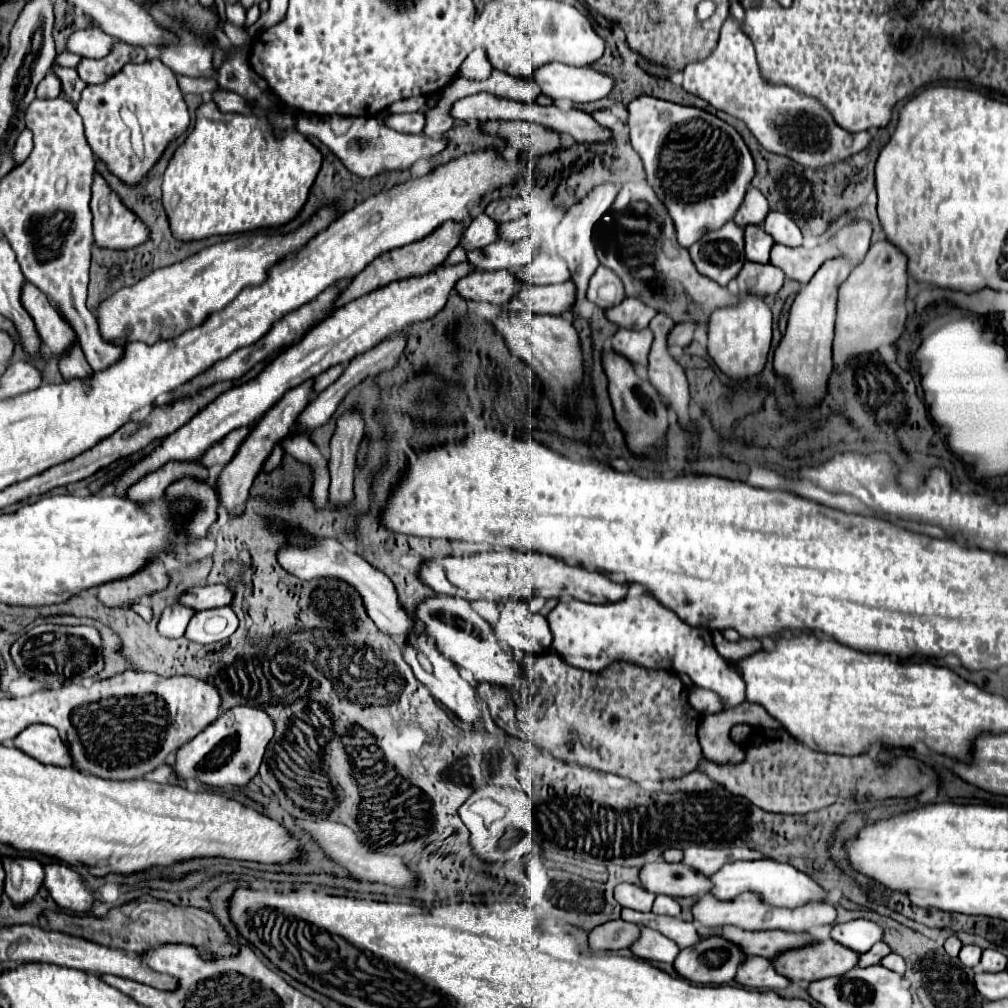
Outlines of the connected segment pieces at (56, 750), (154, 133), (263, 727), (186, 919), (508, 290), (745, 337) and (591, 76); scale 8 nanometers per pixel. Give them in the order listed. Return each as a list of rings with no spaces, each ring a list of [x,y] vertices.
[[[42,724],[28,726],[24,732],[20,732],[14,738],[14,746],[18,746],[18,750],[36,758],[42,764],[72,766],[66,744],[60,740],[58,732],[54,732],[54,728],[50,726],[42,726]]]
[[[158,58],[144,64],[126,64],[104,84],[86,86],[76,110],[84,120],[84,134],[92,152],[126,186],[140,184],[160,160],[166,146],[182,136],[190,124],[176,74]]]
[[[234,706],[176,752],[176,774],[184,780],[200,778],[208,786],[246,786],[258,774],[272,736],[274,722],[264,710]]]
[[[148,900],[148,902],[130,902],[120,908],[112,908],[106,918],[74,918],[66,912],[44,912],[52,930],[60,930],[64,934],[80,936],[90,942],[118,948],[132,954],[144,954],[150,948],[158,948],[158,944],[194,944],[196,948],[204,950],[204,958],[220,958],[220,956],[236,956],[240,946],[230,938],[218,918],[210,912],[190,908],[190,906],[174,906],[162,900]]]
[[[474,270],[470,276],[464,276],[462,280],[458,280],[458,284],[454,288],[464,300],[504,306],[514,296],[516,286],[518,286],[518,280],[514,278],[512,272]]]
[[[758,296],[740,298],[738,306],[718,308],[708,322],[708,354],[716,366],[736,382],[760,374],[766,366],[772,338],[772,312]]]
[[[550,62],[538,68],[534,80],[542,88],[542,94],[550,96],[552,100],[568,98],[576,104],[602,100],[614,88],[614,80],[610,76],[600,74],[590,66],[576,68],[560,62]]]

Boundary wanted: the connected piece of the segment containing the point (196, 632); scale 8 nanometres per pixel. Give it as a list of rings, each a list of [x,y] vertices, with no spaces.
[[[230,606],[196,612],[186,628],[186,638],[198,644],[214,644],[232,636],[238,628],[238,618]]]

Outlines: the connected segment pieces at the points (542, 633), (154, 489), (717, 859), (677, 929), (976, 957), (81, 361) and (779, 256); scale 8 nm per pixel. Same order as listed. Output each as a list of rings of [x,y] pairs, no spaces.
[[[506,602],[500,608],[500,620],[494,634],[504,648],[522,650],[530,656],[552,652],[552,632],[540,614],[532,614],[526,602]]]
[[[202,456],[196,460],[184,462],[166,462],[162,468],[146,474],[142,480],[132,484],[126,496],[138,504],[148,504],[150,500],[158,500],[164,496],[164,490],[178,478],[192,476],[196,480],[208,480],[208,468],[202,464]]]
[[[690,846],[684,850],[684,864],[706,876],[712,876],[724,864],[730,864],[736,860],[758,860],[758,858],[764,858],[764,856],[746,846],[724,846],[724,848]]]
[[[622,908],[622,920],[626,922],[634,922],[638,926],[648,926],[658,930],[660,934],[664,934],[666,938],[674,940],[680,948],[688,948],[694,946],[696,942],[700,942],[700,936],[696,932],[696,926],[692,922],[686,922],[682,918],[674,918],[674,916],[658,916],[652,912],[636,912],[630,908]]]
[[[962,946],[960,960],[962,960],[964,966],[974,968],[980,962],[980,956],[982,956],[982,948],[980,946]]]
[[[78,340],[74,342],[74,348],[70,348],[70,352],[66,352],[66,356],[60,358],[60,372],[64,374],[66,380],[70,378],[86,378],[92,374],[92,368],[88,366],[84,352],[78,344]]]
[[[774,244],[770,252],[770,264],[778,266],[786,278],[792,278],[800,284],[806,284],[816,270],[830,258],[838,256],[838,248],[832,244],[822,244],[816,248],[788,248],[782,244]]]

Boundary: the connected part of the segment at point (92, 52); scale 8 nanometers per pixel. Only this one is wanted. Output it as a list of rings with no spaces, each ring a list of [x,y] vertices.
[[[86,28],[78,30],[68,40],[68,50],[74,54],[80,54],[84,58],[100,60],[102,56],[110,54],[110,48],[116,44],[114,36],[102,32],[100,28]]]

